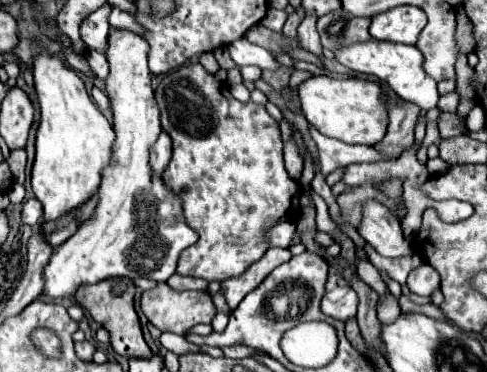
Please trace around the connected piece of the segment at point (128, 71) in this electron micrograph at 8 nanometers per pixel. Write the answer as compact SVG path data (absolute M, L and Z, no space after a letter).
M115 29L109 33L109 49L107 49L107 61L109 61L109 77L105 81L107 95L111 99L113 109L113 129L115 129L115 151L113 151L113 165L105 169L103 183L99 189L99 203L93 211L93 217L85 221L73 237L69 237L63 245L59 245L53 251L53 257L43 269L45 289L43 295L51 299L63 299L63 297L75 297L81 285L95 285L99 281L111 279L111 277L129 277L137 279L139 269L141 277L153 279L153 281L167 281L177 267L177 257L183 249L193 245L199 237L197 233L187 227L181 211L181 203L169 189L165 189L165 183L159 177L153 177L153 171L149 169L149 149L157 141L161 133L159 125L159 107L153 97L151 89L151 77L145 61L147 53L145 39L141 39L137 33Z

